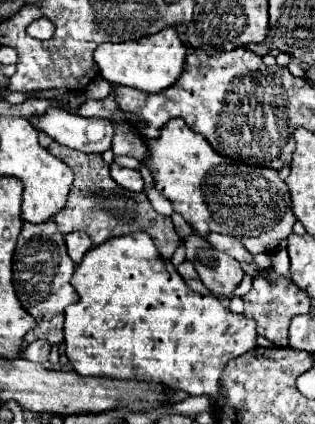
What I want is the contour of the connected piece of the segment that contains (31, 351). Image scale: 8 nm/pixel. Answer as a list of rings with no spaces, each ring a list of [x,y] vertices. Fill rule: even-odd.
[[[33,342],[33,344],[27,344],[23,350],[21,350],[21,358],[25,360],[31,360],[31,362],[37,362],[45,368],[55,368],[55,366],[49,366],[49,352],[51,352],[51,346],[47,342]]]

